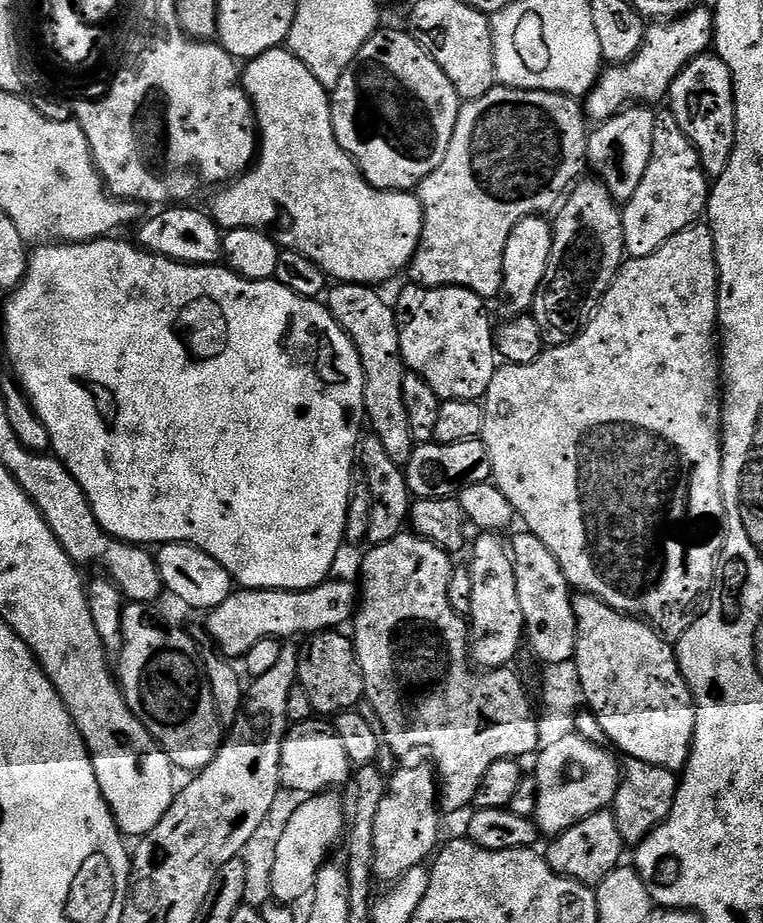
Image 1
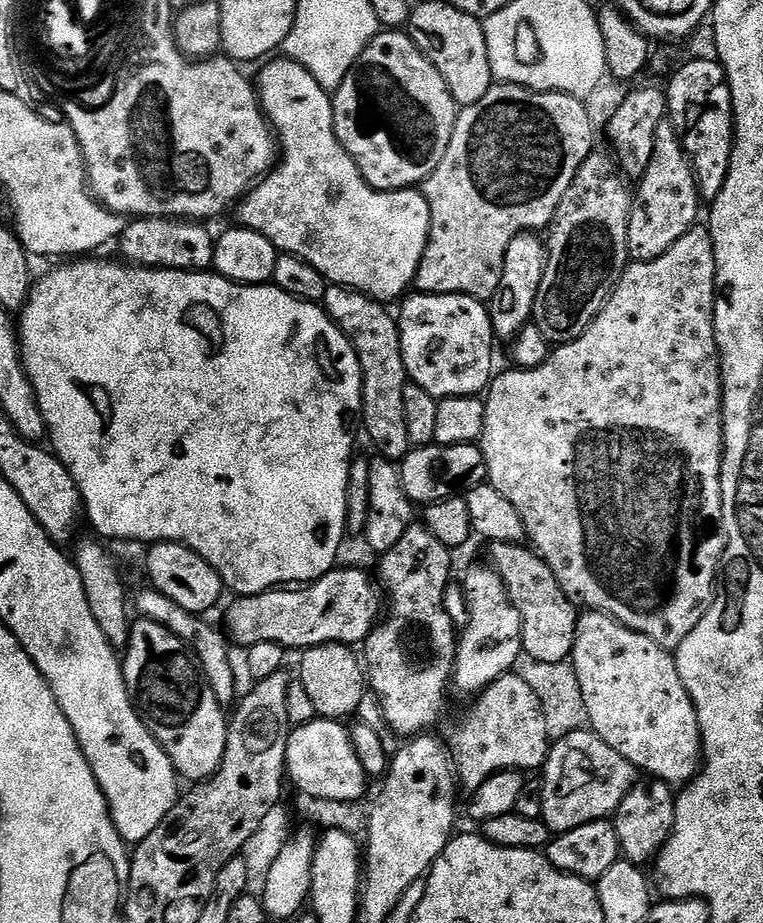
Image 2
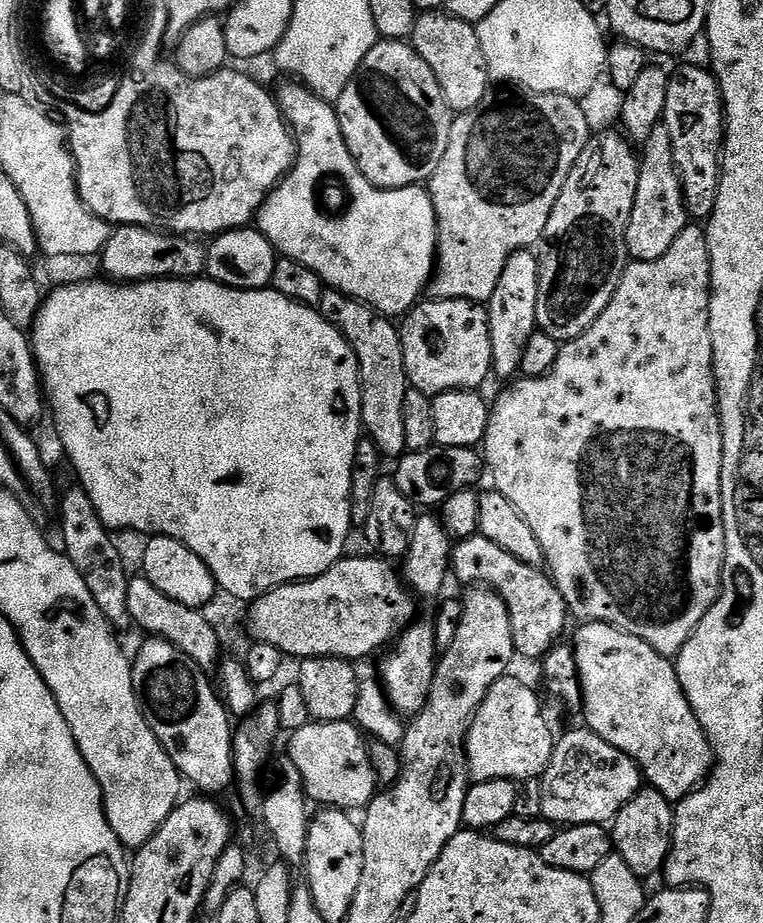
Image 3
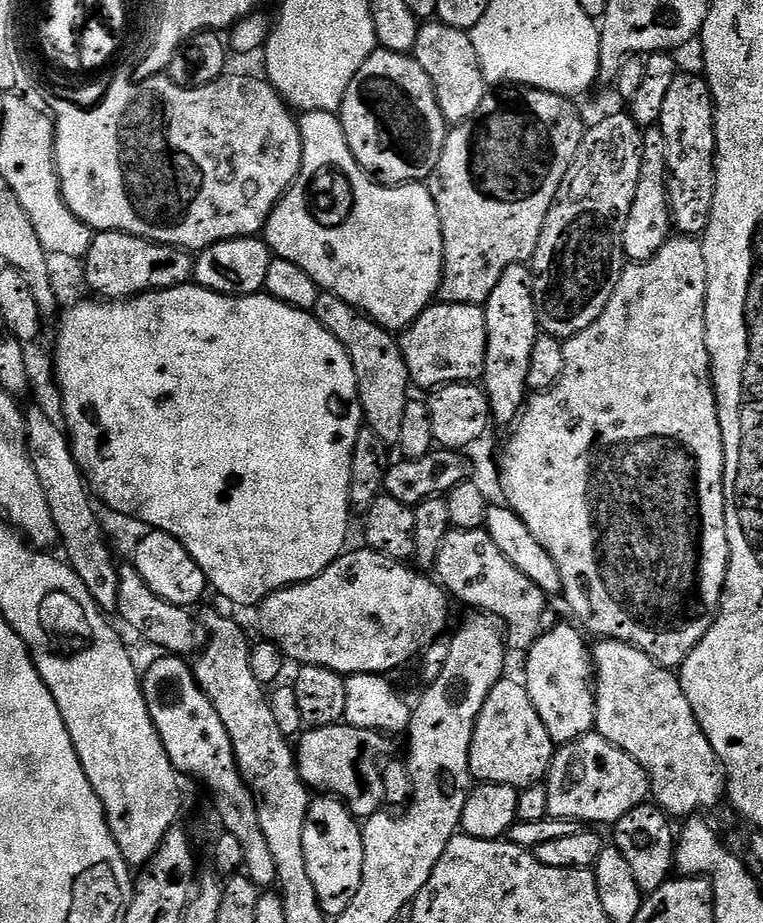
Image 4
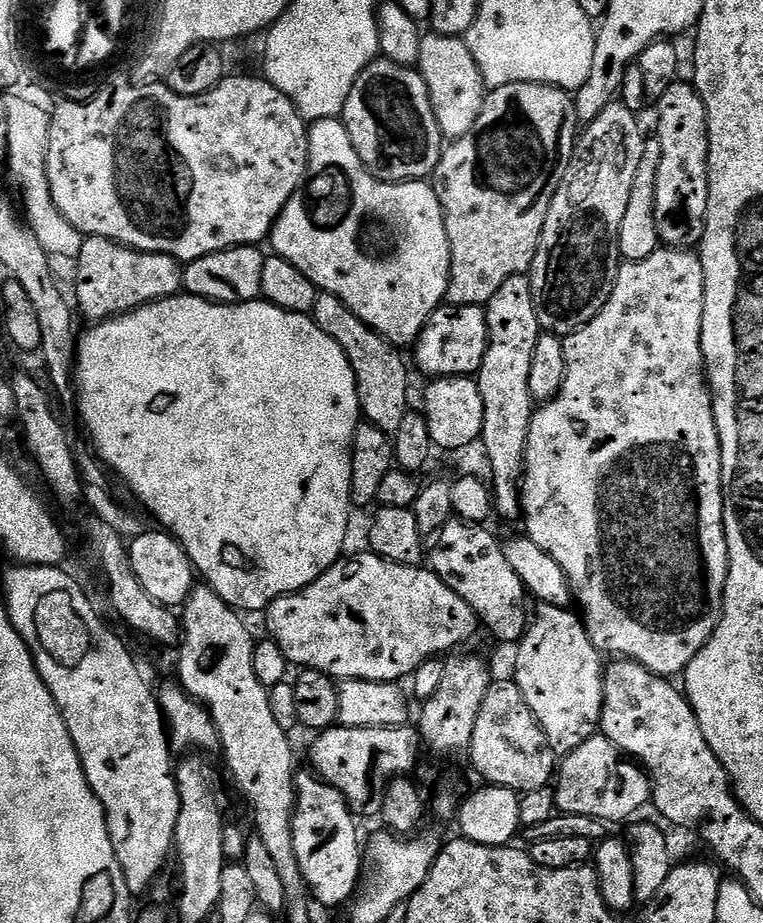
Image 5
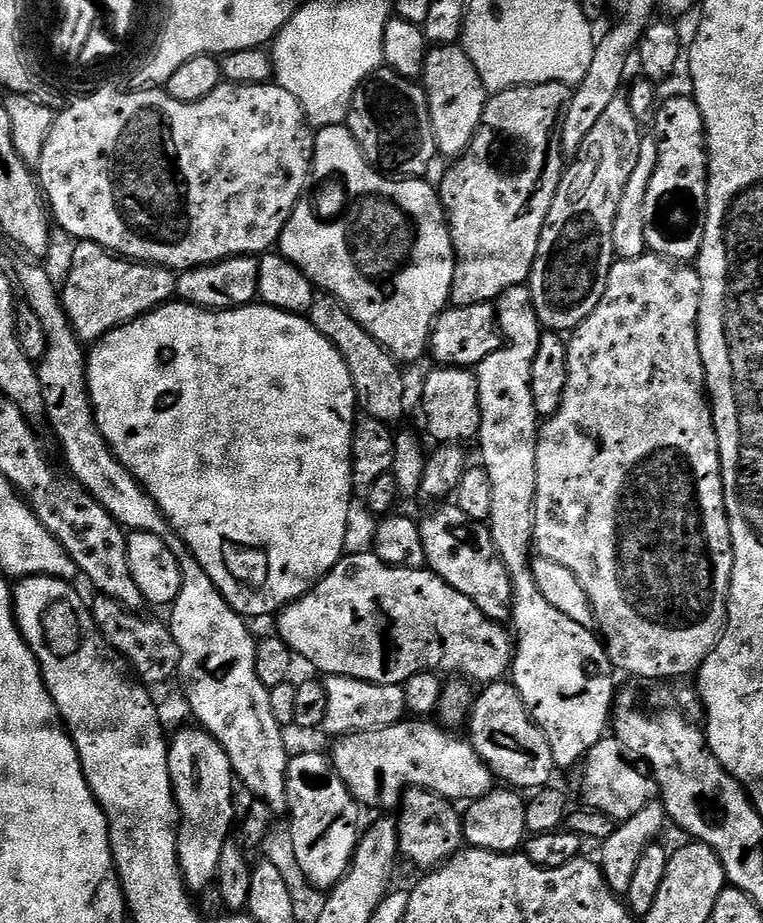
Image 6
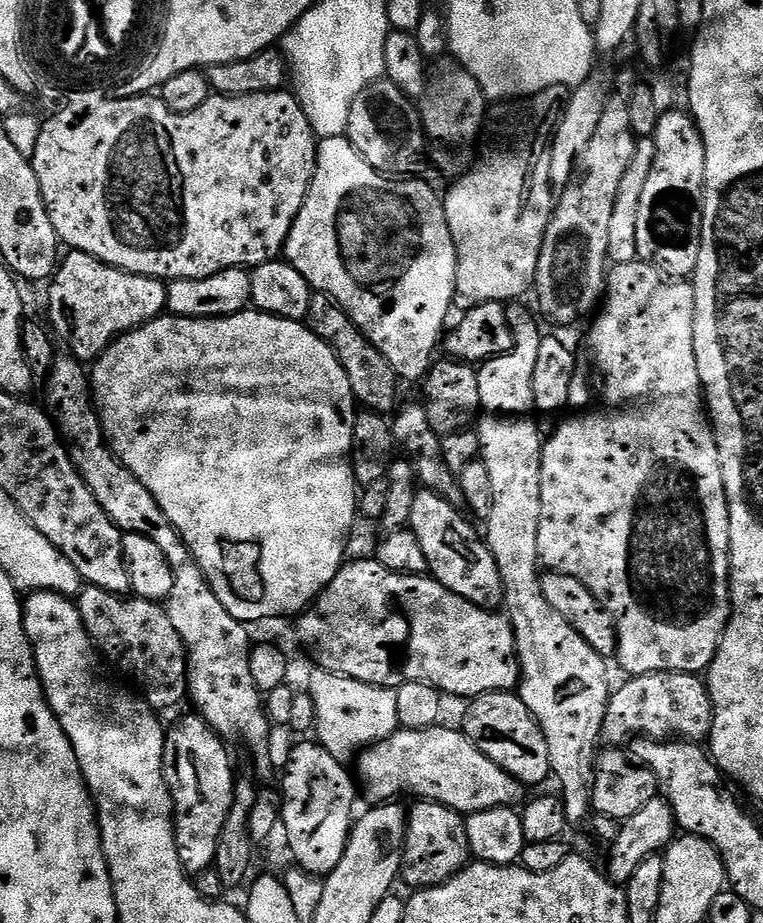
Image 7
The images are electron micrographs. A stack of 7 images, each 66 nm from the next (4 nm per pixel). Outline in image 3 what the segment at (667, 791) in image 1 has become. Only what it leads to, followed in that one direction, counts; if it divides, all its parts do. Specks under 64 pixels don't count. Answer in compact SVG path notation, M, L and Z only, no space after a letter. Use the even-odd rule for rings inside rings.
M641 787L640 792L634 794L634 798L630 798L630 802L626 802L626 806L622 806L622 810L612 819L610 835L615 855L621 856L636 876L659 877L672 848L672 830L675 827L673 801L665 798L657 788Z

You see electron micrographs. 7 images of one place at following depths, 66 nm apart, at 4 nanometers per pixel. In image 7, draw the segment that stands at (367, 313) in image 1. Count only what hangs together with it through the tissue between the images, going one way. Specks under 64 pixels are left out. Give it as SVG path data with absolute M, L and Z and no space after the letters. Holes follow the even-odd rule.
M313 292L306 323L314 335L322 338L322 342L326 342L334 350L342 370L346 370L346 378L350 378L350 390L354 394L357 405L370 412L395 413L398 407L397 374L390 366L390 362L386 362L386 358L382 358L380 351L364 337L362 330L354 326L351 318L326 294Z

